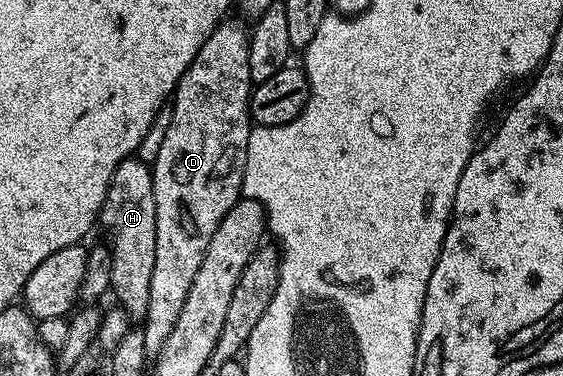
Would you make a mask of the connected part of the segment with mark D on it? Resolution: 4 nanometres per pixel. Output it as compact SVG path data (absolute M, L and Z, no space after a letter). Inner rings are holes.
M226 19L217 25L179 79L171 98L173 114L157 145L157 158L151 161L155 195L155 271L151 271L151 291L143 318L145 355L149 359L156 359L159 351L163 351L163 343L167 343L183 311L187 291L191 291L191 283L195 283L195 275L199 275L211 235L215 235L219 223L223 223L223 215L243 197L241 188L251 128L249 96L255 83L249 70L249 33L240 25L242 22L237 21Z

